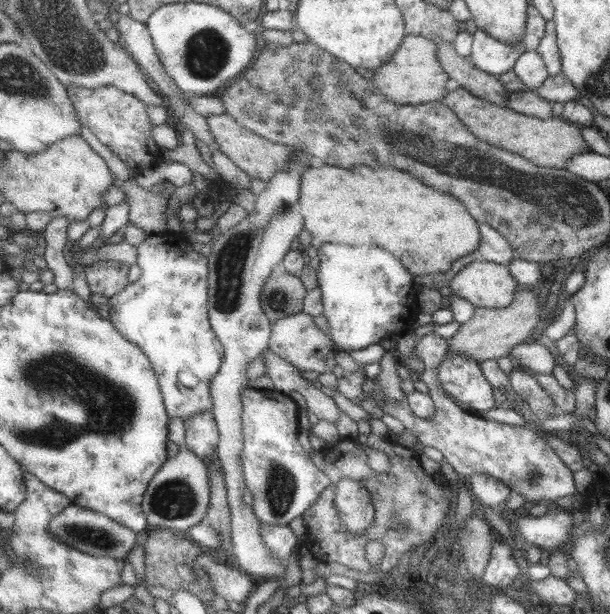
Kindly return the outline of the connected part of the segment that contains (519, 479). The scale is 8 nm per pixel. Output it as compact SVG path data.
M428 332L416 342L416 357L424 365L424 372L419 375L419 381L428 388L428 395L432 399L435 411L429 419L421 419L411 413L409 406L402 401L397 405L388 403L384 413L392 416L410 432L421 446L438 450L446 463L464 477L472 474L486 474L502 484L510 491L520 494L524 501L536 503L540 499L553 501L577 492L574 485L573 472L570 471L562 459L547 447L542 436L532 432L526 426L508 425L494 420L477 417L474 412L462 409L445 397L437 379L438 364L444 359L448 343L446 339Z

